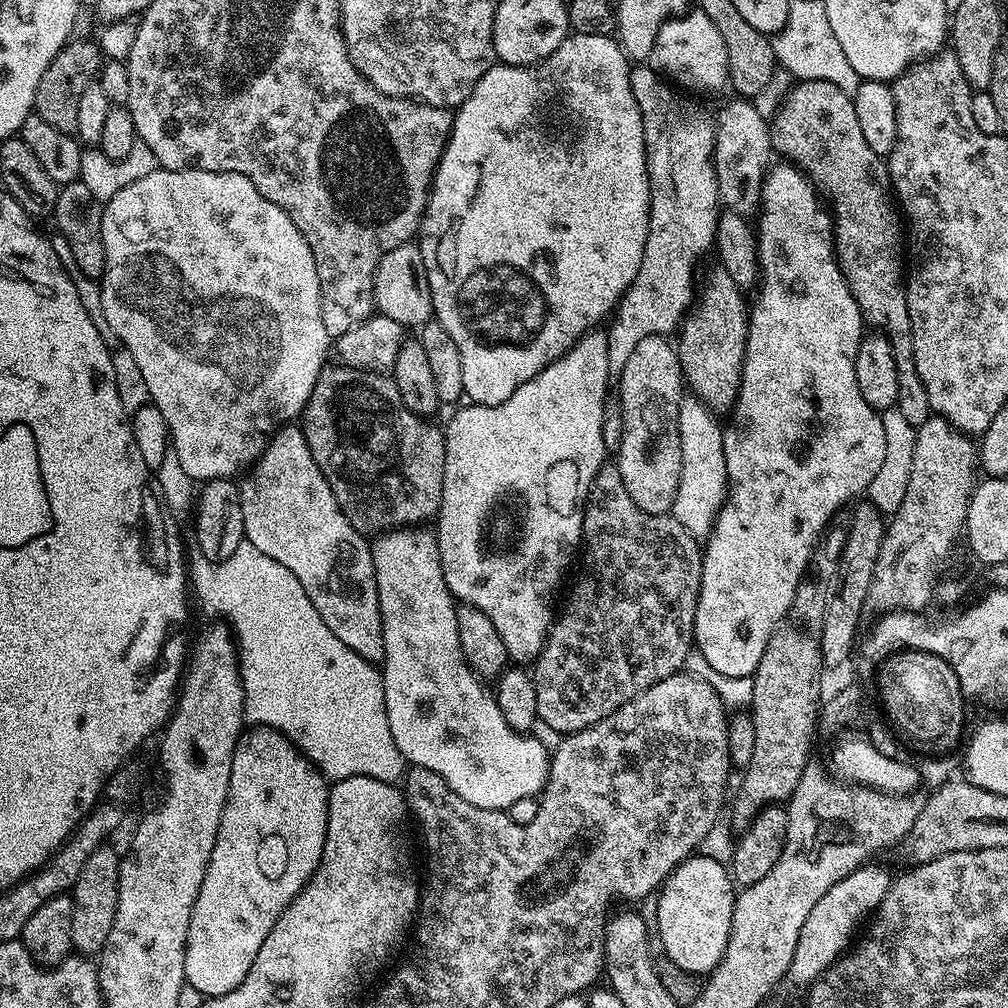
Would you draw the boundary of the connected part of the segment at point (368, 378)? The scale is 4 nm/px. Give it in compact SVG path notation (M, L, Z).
M325 367L320 373L302 413L302 427L314 462L318 462L318 470L330 482L330 490L334 490L334 498L350 526L362 534L379 534L401 526L420 526L431 516L439 517L446 470L445 433L408 409L391 375L335 367Z

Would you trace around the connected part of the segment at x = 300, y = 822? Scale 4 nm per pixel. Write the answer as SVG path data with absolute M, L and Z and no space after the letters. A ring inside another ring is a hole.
M256 726L241 735L240 741L236 744L234 762L230 766L230 790L226 798L226 806L222 810L222 822L218 826L218 838L214 850L210 854L210 862L206 866L206 878L202 878L202 890L198 890L198 898L194 902L194 910L190 914L184 978L191 991L193 988L194 991L201 992L201 997L204 998L230 994L230 990L234 990L242 982L242 978L246 978L258 950L262 950L262 942L266 942L266 934L270 934L270 930L274 930L274 922L278 922L278 918L290 906L293 898L303 890L322 858L322 850L326 842L326 826L328 825L329 787L329 781L324 779L320 769L309 762L277 729Z

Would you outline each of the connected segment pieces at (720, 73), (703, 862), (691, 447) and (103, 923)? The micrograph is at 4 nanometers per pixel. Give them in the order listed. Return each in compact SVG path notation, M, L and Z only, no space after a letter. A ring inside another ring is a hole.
M699 10L691 11L681 20L665 20L664 25L658 30L654 50L648 56L647 63L653 72L660 73L661 77L679 86L685 93L720 92L728 84L726 42L722 34L718 34L718 26L710 22L706 13Z
M693 854L668 875L668 879L659 889L658 918L654 928L655 931L660 931L660 944L664 947L663 955L697 978L707 977L724 957L732 929L734 902L737 898L737 893L732 892L732 888L734 889L734 881L729 869L723 863L701 854Z
M695 398L683 401L680 410L680 436L682 450L681 481L674 515L691 536L706 538L712 533L712 523L728 496L728 475L724 453L724 429L713 412Z
M101 846L86 858L82 874L70 893L74 906L74 923L70 929L72 947L79 955L89 958L103 952L104 943L114 926L114 914L118 910L118 878L121 853L109 846Z

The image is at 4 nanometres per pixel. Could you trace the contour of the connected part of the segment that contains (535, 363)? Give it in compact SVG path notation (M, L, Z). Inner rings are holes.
M573 31L554 54L530 68L493 63L492 68L482 74L478 86L474 86L472 93L455 109L452 133L440 156L432 189L428 192L428 205L420 220L418 243L422 262L426 262L426 278L430 278L434 318L446 326L450 338L454 338L458 346L458 354L462 354L464 394L471 403L498 406L506 402L518 386L530 382L530 378L546 370L546 366L565 356L583 336L599 325L596 324L599 320L609 319L644 264L648 214L654 199L648 179L648 157L644 151L644 123L640 104L628 82L630 61L619 43L610 37L608 34L599 36Z

